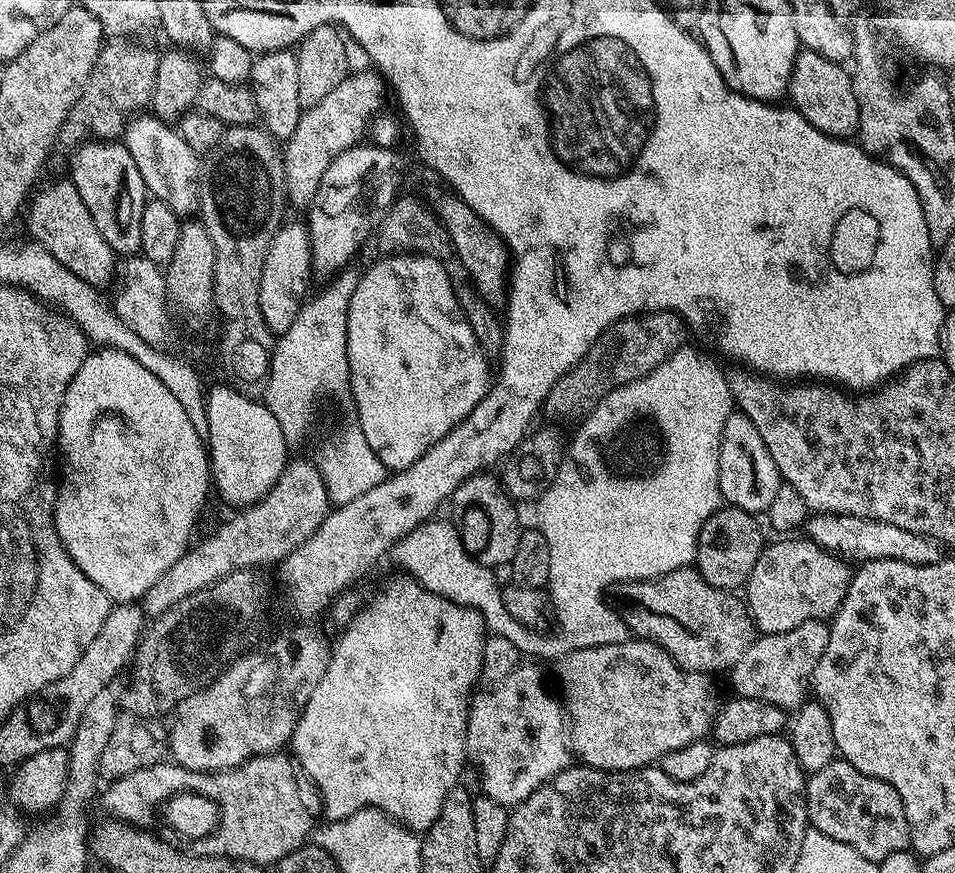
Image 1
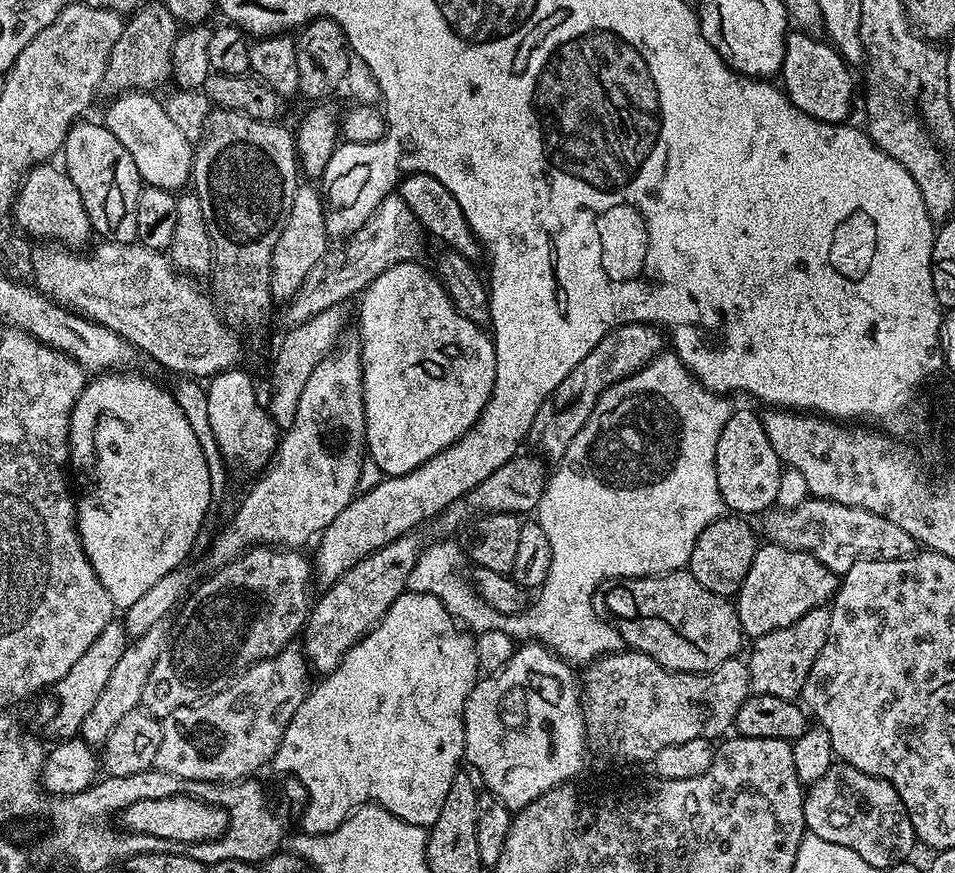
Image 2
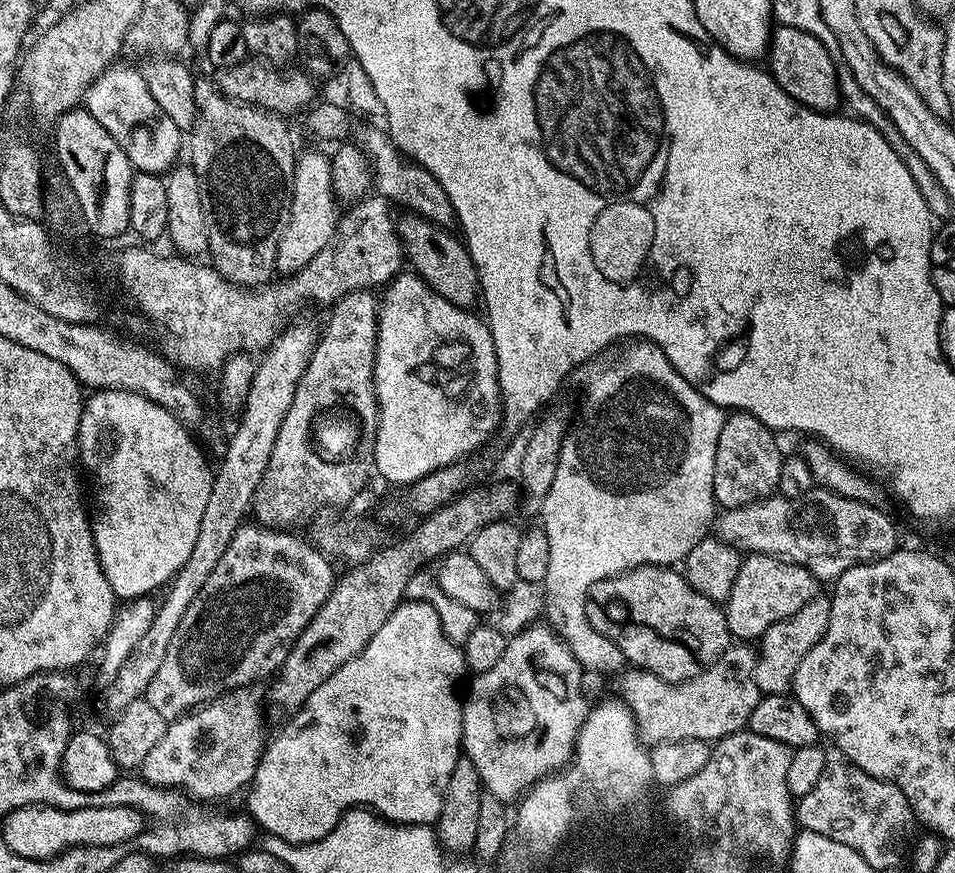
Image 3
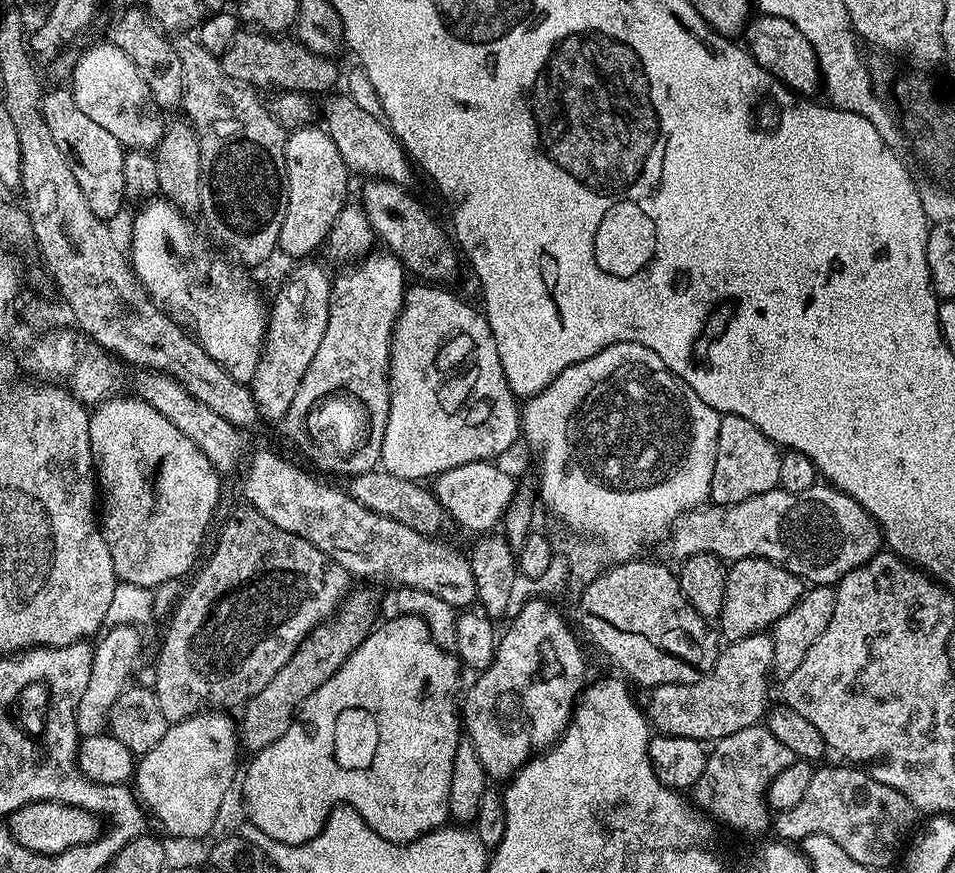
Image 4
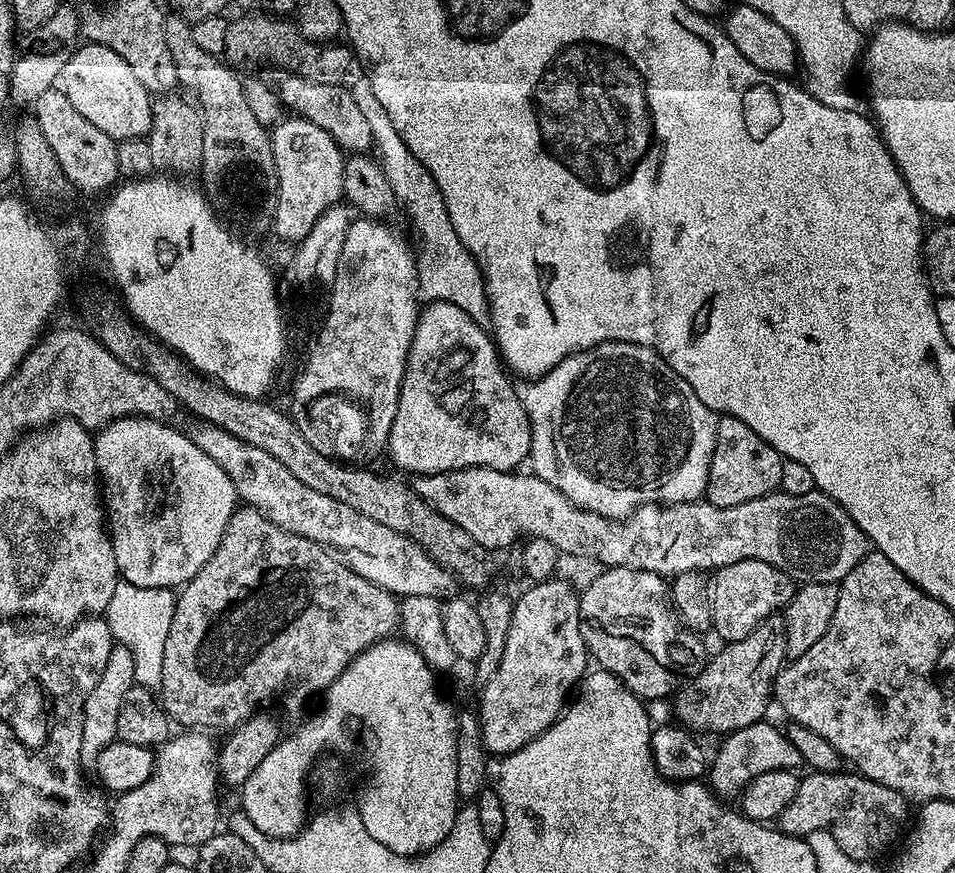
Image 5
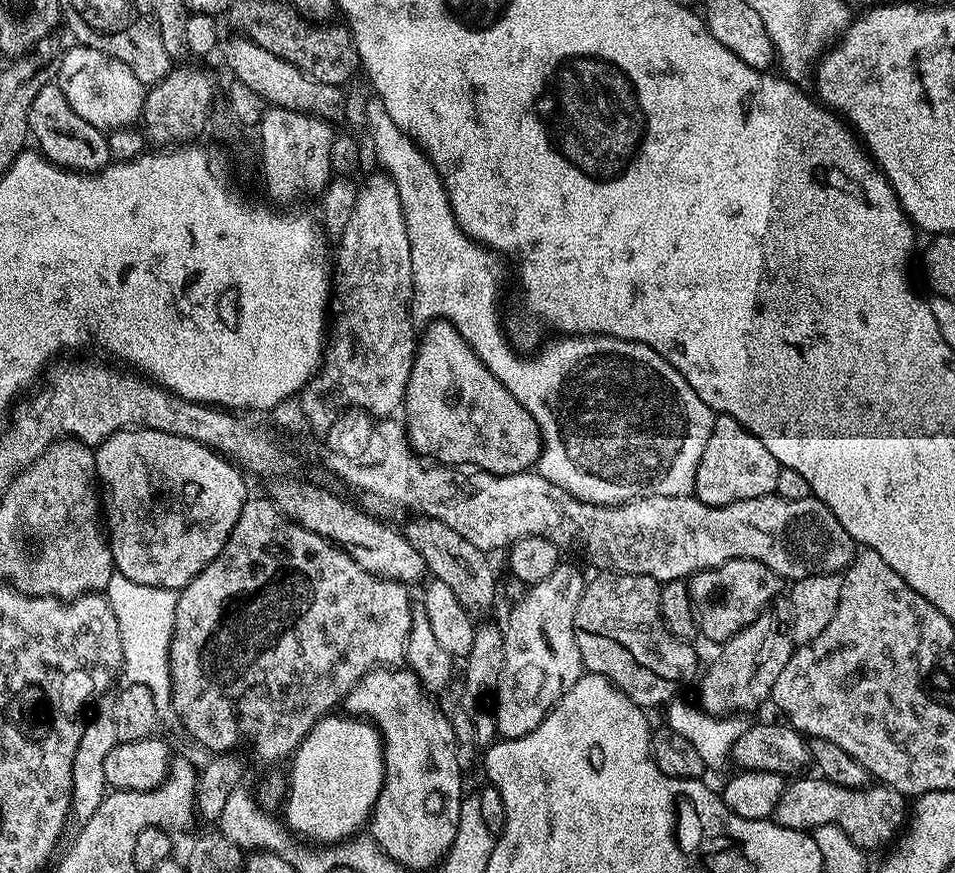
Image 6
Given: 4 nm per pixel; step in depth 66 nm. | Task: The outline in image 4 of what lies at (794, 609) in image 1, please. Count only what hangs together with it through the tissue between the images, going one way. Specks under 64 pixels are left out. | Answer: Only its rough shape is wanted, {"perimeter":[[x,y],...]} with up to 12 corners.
{"perimeter":[[757,556],[731,561],[719,635],[745,640],[800,601],[805,581]]}

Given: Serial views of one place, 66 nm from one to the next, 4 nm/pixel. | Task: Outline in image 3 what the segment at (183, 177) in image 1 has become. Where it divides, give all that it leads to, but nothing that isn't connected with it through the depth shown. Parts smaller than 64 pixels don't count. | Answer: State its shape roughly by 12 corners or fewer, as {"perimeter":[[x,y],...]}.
{"perimeter":[[119,63],[83,107],[133,169],[167,173],[182,129],[162,114],[143,71]]}

